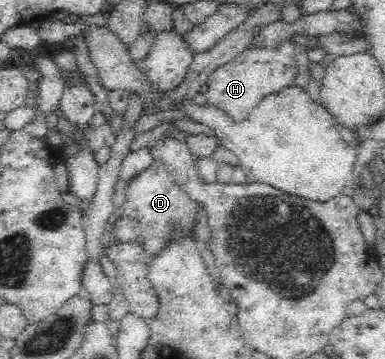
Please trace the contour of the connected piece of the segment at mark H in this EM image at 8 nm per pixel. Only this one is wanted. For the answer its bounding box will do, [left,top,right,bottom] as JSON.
[204,42,295,122]

